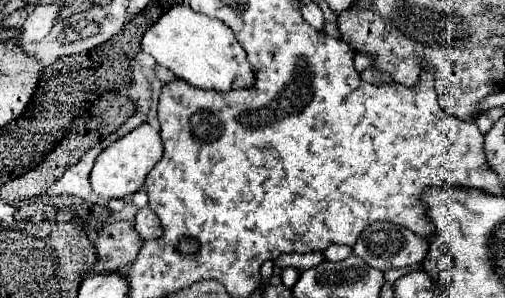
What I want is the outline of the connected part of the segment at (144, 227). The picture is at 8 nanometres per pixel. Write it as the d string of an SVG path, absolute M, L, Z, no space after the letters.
M145 206L145 208L141 208L141 210L137 212L135 230L137 230L137 234L139 234L143 240L157 238L157 234L161 232L161 228L159 228L159 218L153 214L153 210L151 210L149 206Z

